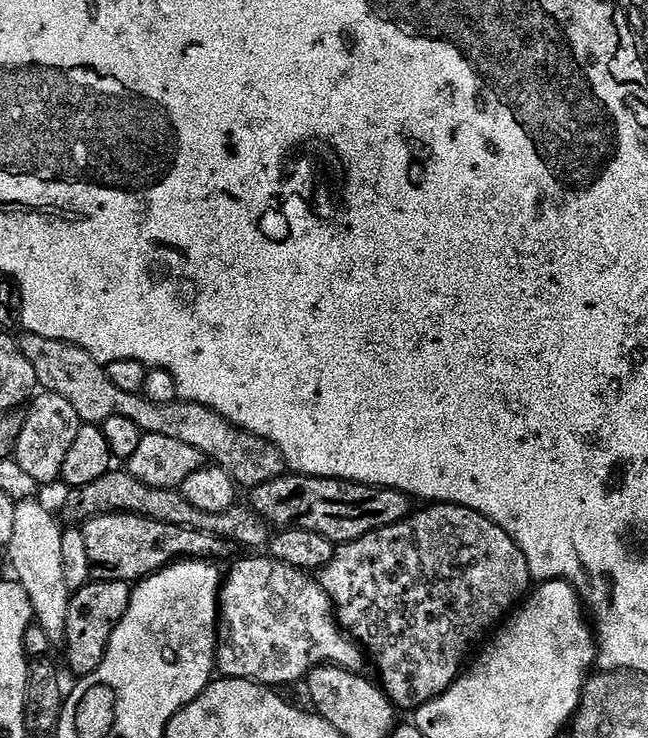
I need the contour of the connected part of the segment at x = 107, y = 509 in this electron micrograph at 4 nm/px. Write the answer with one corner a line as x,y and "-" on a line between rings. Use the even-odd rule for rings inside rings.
113,470
102,474
98,482
75,489
71,495
64,512
72,522
83,522
92,516
105,516
111,512
129,512
132,516
145,516
154,522
166,522
170,526
193,528
195,532
208,532
211,536
221,536
223,540
242,544
248,548
246,550
263,549
270,540
270,525
250,506
222,510
222,514
208,514
206,510
198,510
197,507
190,506
190,502
186,502
186,498
179,490
146,486
146,482
138,482
138,478
134,478
126,470
120,472

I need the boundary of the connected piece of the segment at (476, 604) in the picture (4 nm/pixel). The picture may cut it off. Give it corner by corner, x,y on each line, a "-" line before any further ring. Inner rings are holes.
432,502
421,508
424,508
421,512
420,509
413,511
412,515
394,526
379,528
377,532
366,534
354,542
339,545
335,549
333,557
330,558
329,564
318,572
320,585
324,587
324,593
332,600
336,621
357,644
366,649
371,663
372,660
376,663
376,672
380,675
378,680
384,693
391,698
392,703
400,710
404,710
404,708
415,710
421,708
426,702
433,700
435,696
443,696
447,688
461,676
461,669
465,667
464,659
467,658
468,651
480,639
483,641
529,595
534,584
530,574
530,566
526,562
526,554
522,554
522,550
514,542
514,538
510,538
510,534
506,534
506,530
502,530
502,526
490,522
490,518
486,518
482,513
470,510
461,504
437,504

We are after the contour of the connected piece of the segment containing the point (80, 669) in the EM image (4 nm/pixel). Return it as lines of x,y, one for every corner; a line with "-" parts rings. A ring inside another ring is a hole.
93,579
71,593
63,643
68,646
68,668
73,677
88,676
102,666
110,638
130,606
132,590
133,585
127,580

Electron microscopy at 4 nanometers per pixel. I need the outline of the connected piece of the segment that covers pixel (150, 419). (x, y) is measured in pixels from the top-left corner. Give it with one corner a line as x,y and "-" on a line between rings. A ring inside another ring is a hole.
28,330
25,336
21,335
19,342
22,354
26,354
26,362
30,362
30,366
34,366
37,385
43,391
53,392
66,398
66,402
70,402
70,406
74,406
74,410
78,410
78,418
83,423
103,426
106,418
115,416
130,418
130,422
135,422
145,434
163,434
166,438
175,438
177,442
186,442
186,446
194,446
194,450
201,452
211,463
226,470
226,474
230,474
230,478
241,489
251,490
262,486
262,482
270,482
274,478
285,475
284,456
270,441
258,434
246,431
245,428
239,428
237,424
230,423
226,418
222,418
222,414
189,400
177,398
172,402
166,402
165,405
159,405
157,402
148,401
141,393
126,393
123,390
118,390
118,386
114,386
114,382
110,382
107,367
99,364
89,352
61,340
42,338
34,330

